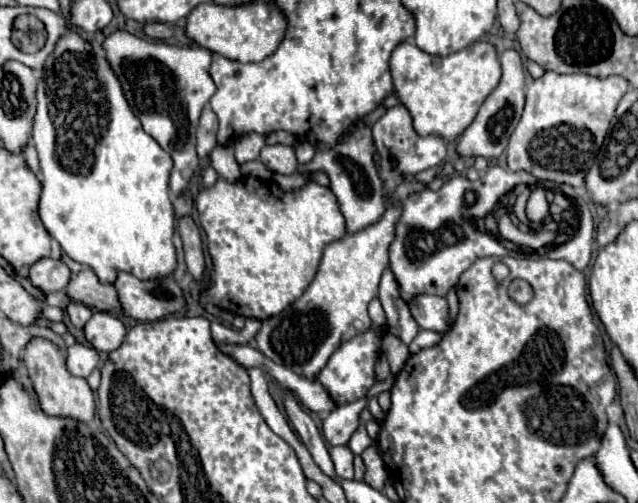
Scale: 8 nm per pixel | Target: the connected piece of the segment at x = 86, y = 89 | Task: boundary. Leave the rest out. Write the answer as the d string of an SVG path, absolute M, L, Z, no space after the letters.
M68 24L66 34L60 36L44 64L44 76L38 82L36 98L38 106L32 140L42 170L38 214L48 234L60 242L62 250L72 260L90 266L104 284L112 284L120 270L140 280L172 274L176 268L176 250L172 244L174 208L168 188L172 158L142 130L140 120L120 88L120 80L116 80L116 74L108 68L104 50L94 48Z

